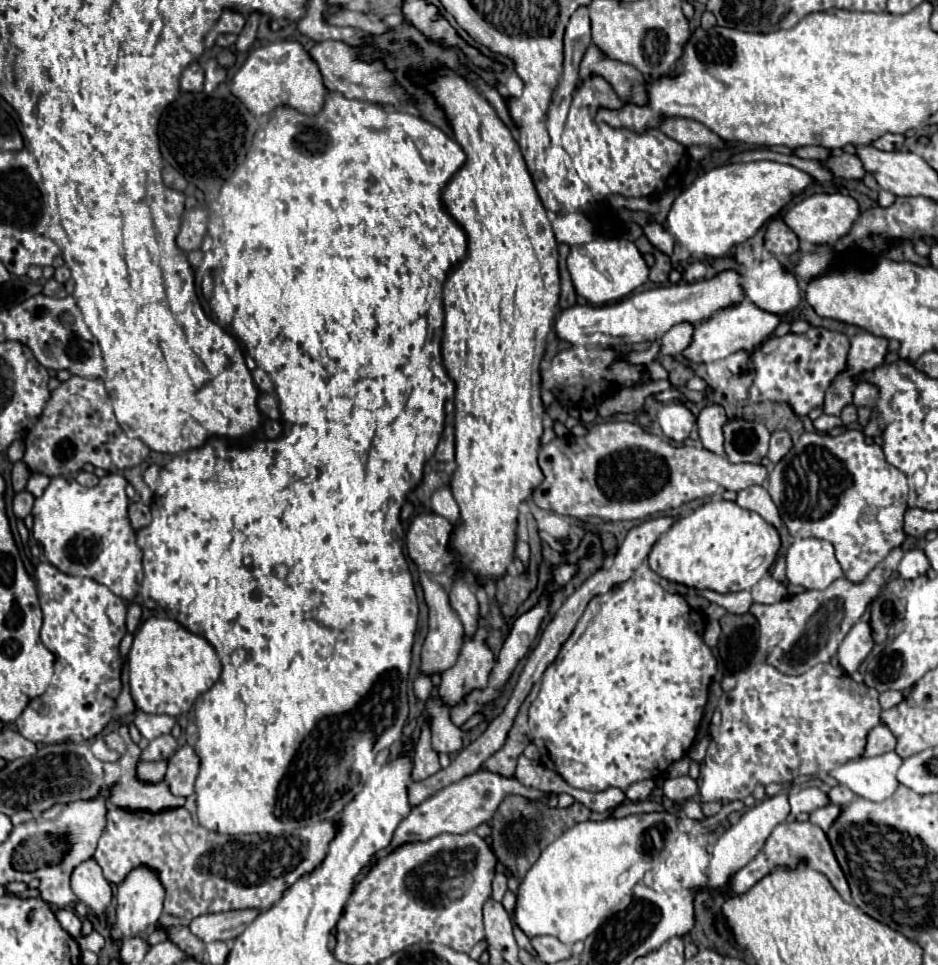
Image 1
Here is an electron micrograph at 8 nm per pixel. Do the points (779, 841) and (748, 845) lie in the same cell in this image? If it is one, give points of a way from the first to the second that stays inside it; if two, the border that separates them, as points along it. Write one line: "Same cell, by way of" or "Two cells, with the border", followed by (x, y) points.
Two cells, with the border (729, 880), (738, 870), (741, 870), (758, 855), (758, 852), (762, 850), (762, 846), (764, 846), (770, 834), (774, 831), (774, 828), (786, 821)

